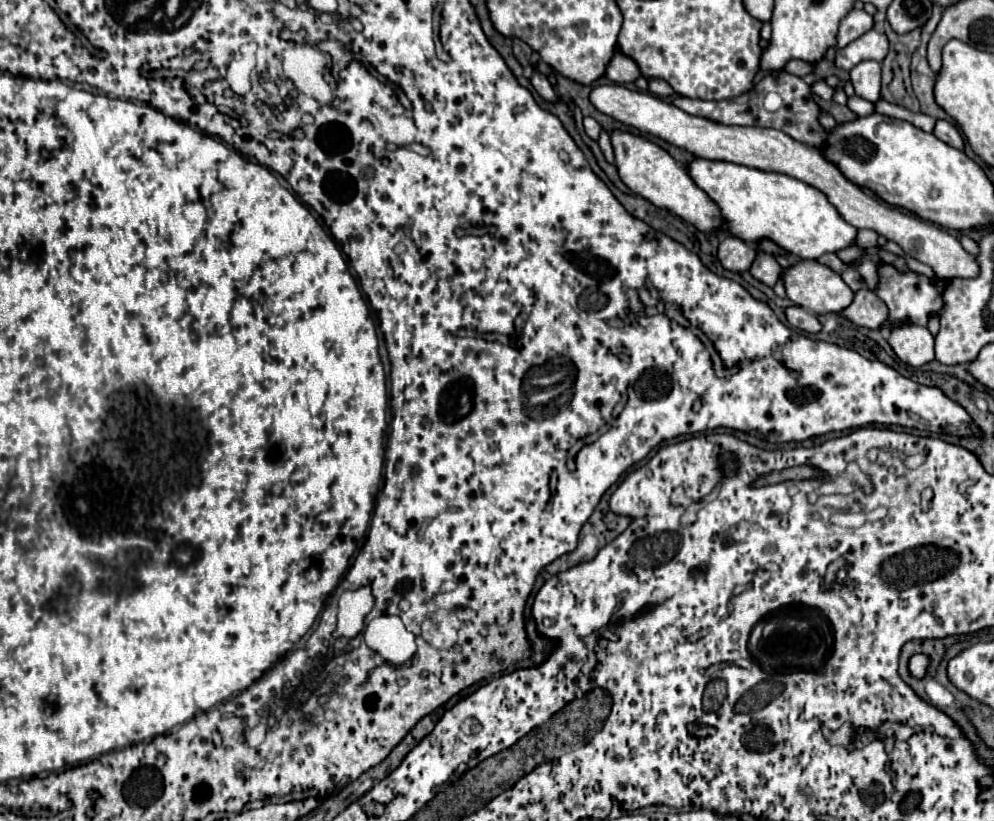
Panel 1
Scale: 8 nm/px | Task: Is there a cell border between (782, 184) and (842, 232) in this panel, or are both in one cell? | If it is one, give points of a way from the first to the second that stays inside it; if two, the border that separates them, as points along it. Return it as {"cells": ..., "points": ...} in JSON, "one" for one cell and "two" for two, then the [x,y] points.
{"cells":"one","points":[[842,231]]}

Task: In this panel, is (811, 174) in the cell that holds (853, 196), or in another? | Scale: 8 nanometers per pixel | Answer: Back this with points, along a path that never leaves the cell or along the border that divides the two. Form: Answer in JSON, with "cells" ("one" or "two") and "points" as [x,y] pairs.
{"cells":"one","points":[[831,183]]}

